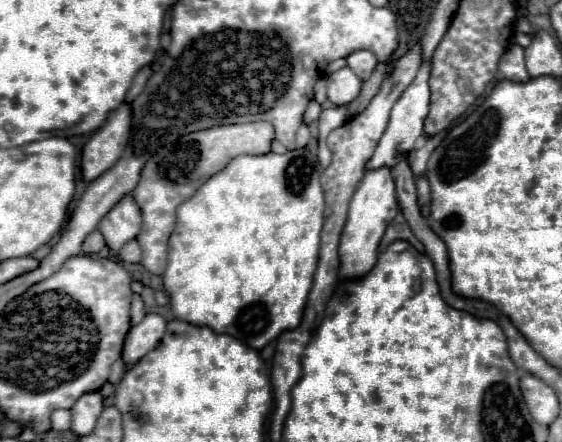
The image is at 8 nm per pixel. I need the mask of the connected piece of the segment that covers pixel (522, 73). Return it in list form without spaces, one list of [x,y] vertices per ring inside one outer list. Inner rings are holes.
[[[517,43],[509,45],[509,49],[503,53],[503,57],[499,61],[499,71],[505,79],[529,81],[529,73],[525,67],[525,55],[523,55],[521,45],[517,45]]]

